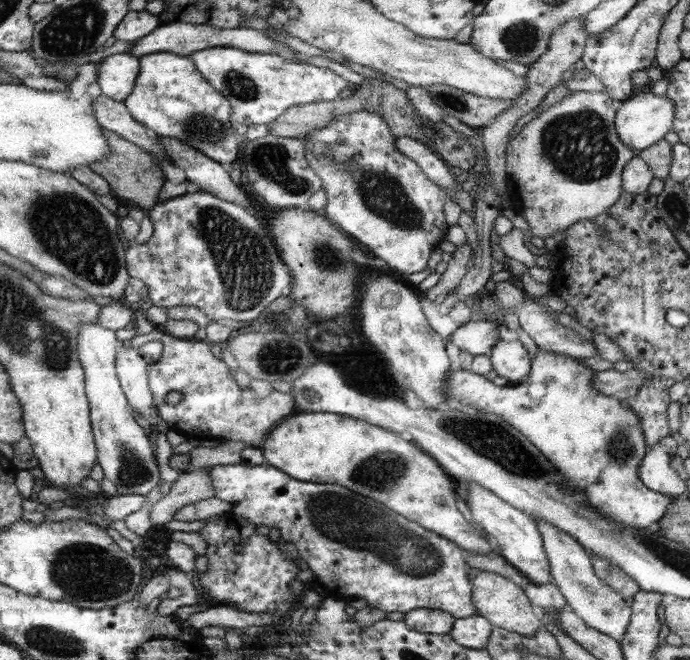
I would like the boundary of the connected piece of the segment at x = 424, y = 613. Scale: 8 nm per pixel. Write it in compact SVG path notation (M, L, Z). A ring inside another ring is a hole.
M418 608L405 613L404 622L417 631L426 634L450 634L456 619L444 610Z

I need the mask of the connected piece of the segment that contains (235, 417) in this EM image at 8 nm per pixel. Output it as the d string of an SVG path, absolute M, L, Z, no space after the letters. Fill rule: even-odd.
M154 328L148 334L137 335L127 344L138 348L150 341L163 344L162 356L149 370L149 388L154 396L156 410L172 430L187 438L200 441L222 440L246 442L249 447L260 448L267 433L283 419L296 412L296 400L291 393L272 391L266 397L257 398L251 387L240 388L236 380L230 378L228 364L210 352L206 341L182 339ZM169 392L180 392L182 399L177 404L168 404L164 397Z

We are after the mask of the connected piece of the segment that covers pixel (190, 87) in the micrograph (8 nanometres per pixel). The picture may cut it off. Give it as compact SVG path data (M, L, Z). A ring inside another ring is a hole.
M157 52L141 56L140 60L141 72L136 88L124 100L130 114L158 137L177 138L221 164L234 164L244 136L230 128L233 104L227 96L185 55Z

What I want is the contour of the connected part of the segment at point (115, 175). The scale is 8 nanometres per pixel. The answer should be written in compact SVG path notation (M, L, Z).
M105 130L105 136L113 152L101 161L94 161L89 167L109 182L113 195L138 204L138 208L142 210L152 209L158 202L159 192L167 180L159 163L149 151L145 151L137 143L109 130Z

